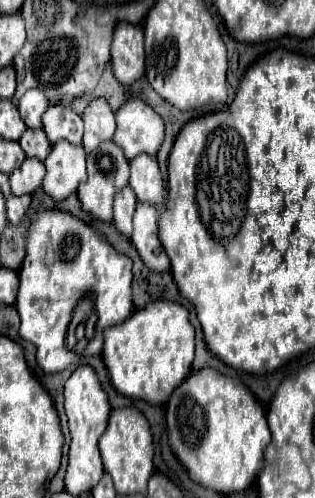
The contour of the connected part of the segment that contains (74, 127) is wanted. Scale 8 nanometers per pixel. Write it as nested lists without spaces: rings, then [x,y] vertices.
[[[54,104],[44,112],[42,122],[44,132],[52,144],[58,140],[68,140],[76,146],[82,144],[82,118],[72,108]]]

